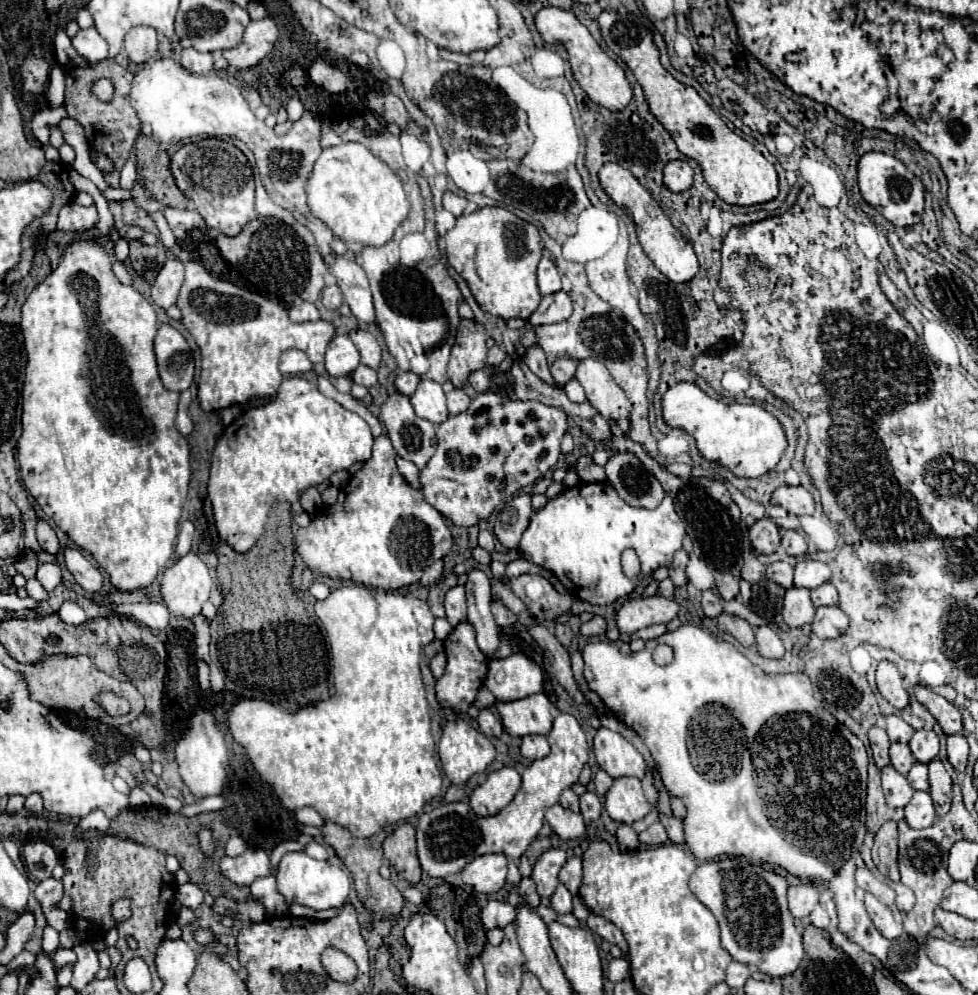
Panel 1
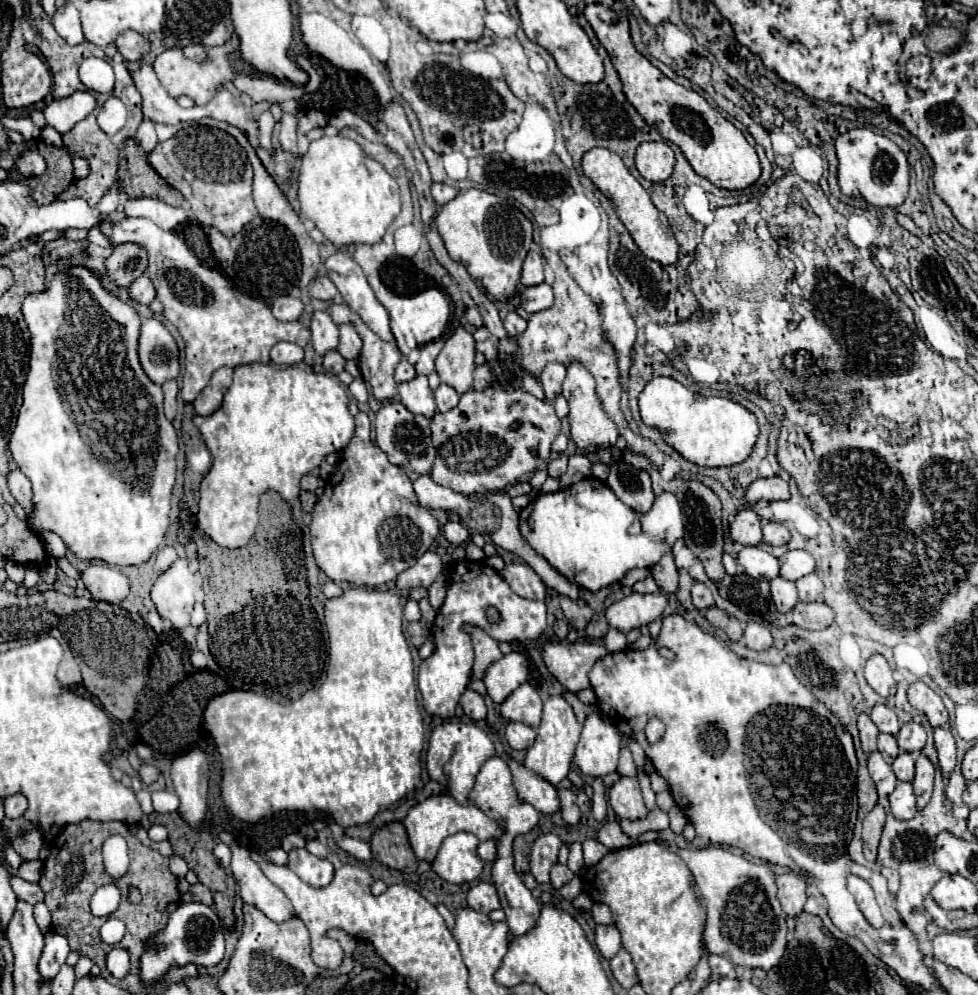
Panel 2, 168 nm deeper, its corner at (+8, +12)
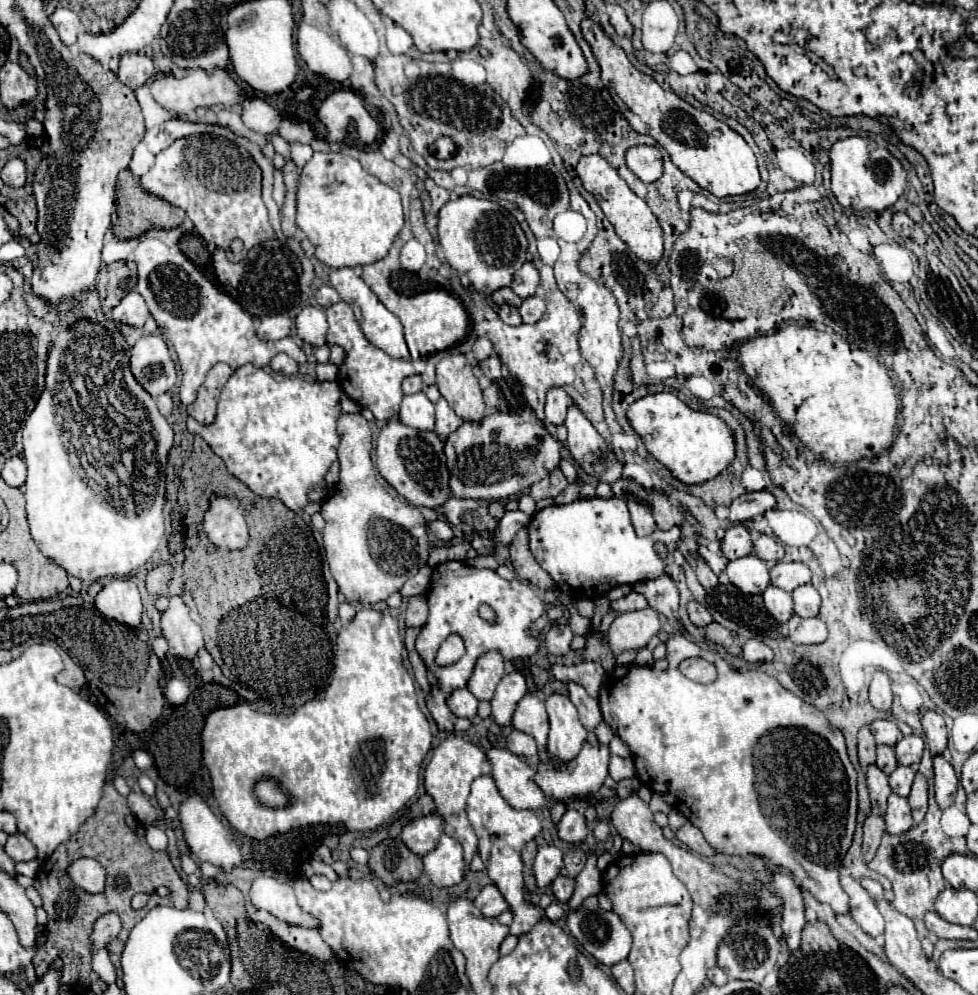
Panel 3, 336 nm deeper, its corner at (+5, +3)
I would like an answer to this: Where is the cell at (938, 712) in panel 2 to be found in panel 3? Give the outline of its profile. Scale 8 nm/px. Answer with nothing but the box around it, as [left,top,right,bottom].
[922,712,946,756]

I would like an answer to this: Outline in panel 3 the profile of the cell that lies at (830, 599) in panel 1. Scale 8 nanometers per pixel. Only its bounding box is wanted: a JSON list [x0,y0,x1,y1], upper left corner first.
[792,584,820,618]

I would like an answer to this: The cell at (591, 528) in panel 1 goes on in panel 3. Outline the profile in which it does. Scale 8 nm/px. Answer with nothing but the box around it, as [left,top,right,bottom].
[530,498,678,600]

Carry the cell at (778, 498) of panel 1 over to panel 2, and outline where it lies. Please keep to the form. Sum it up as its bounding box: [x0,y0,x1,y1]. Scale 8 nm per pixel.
[745,477,789,503]

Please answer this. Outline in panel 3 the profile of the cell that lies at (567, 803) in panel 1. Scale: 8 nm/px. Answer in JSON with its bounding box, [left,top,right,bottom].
[558,808,588,844]

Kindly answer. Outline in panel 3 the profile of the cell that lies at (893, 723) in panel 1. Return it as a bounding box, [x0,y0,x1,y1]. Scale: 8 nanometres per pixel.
[870,720,902,746]

